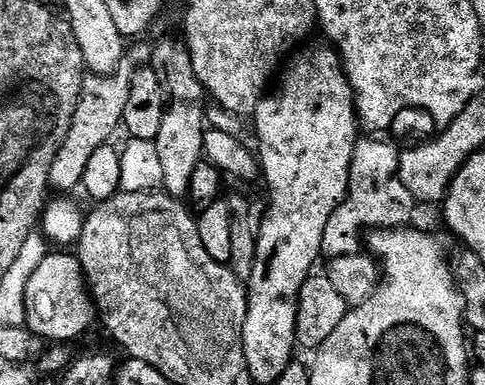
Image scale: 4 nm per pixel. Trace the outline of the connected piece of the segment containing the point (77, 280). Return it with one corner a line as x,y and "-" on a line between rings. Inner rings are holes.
67,251
55,252
46,256
26,285
24,320
28,329
46,341
71,343
86,331
91,317
93,321
93,301
78,256

